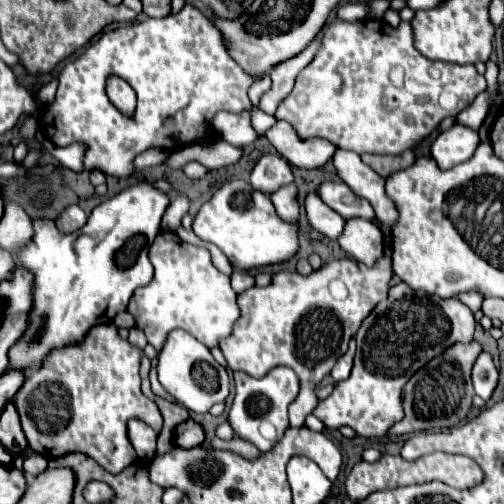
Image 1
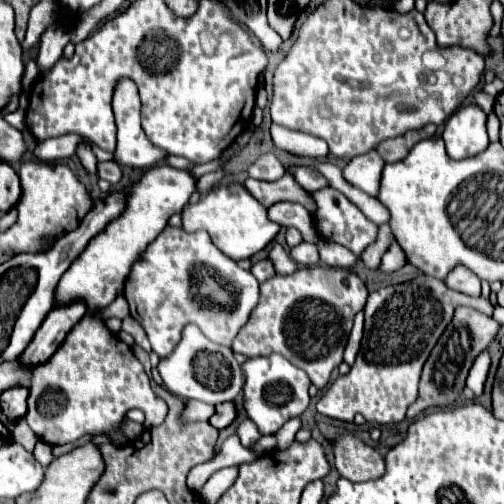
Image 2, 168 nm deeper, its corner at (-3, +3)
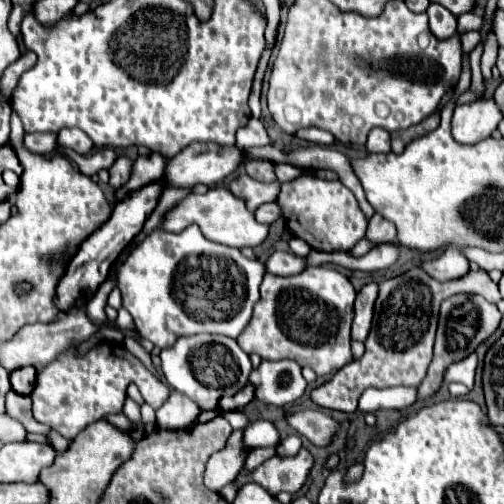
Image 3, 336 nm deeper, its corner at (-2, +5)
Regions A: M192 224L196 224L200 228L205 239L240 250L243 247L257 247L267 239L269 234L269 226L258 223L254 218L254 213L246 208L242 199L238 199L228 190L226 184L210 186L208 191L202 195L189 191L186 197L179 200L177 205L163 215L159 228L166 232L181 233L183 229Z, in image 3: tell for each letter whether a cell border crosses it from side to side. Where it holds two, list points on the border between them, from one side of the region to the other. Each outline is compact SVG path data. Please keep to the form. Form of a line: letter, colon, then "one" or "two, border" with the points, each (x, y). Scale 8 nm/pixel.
A: one

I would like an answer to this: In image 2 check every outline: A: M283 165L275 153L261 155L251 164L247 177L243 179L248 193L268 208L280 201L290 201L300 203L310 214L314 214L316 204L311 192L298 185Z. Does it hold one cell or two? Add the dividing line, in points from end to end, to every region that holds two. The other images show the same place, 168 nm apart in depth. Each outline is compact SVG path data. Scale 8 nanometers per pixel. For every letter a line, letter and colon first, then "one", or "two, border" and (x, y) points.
A: two, border (288, 172), (271, 181), (247, 177)

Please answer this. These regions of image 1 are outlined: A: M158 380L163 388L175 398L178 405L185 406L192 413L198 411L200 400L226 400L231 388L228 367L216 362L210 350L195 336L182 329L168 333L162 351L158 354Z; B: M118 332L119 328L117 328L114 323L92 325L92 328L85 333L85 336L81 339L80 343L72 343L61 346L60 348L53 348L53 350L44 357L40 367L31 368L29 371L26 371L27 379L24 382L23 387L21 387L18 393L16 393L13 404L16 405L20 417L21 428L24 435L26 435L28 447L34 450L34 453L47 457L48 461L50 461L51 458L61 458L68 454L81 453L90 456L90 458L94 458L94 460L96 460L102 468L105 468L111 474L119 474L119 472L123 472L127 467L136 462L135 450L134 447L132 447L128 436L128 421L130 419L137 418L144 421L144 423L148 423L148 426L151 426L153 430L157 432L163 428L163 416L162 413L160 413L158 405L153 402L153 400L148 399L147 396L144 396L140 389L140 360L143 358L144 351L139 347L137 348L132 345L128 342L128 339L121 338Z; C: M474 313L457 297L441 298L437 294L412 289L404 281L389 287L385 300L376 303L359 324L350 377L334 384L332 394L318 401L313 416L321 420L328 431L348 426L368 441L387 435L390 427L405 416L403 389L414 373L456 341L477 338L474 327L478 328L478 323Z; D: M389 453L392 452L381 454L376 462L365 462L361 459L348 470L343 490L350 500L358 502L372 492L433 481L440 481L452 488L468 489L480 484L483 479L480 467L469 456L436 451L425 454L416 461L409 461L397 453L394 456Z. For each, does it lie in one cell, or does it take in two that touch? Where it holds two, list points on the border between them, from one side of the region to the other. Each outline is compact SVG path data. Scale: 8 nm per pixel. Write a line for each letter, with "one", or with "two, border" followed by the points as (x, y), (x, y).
A: one
B: one
C: one
D: one

